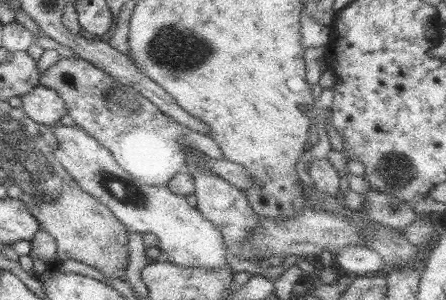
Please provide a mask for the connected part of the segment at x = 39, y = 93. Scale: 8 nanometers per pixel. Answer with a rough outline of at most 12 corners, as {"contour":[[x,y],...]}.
{"contour":[[38,85],[19,97],[38,124],[54,127],[67,114],[66,103]]}

